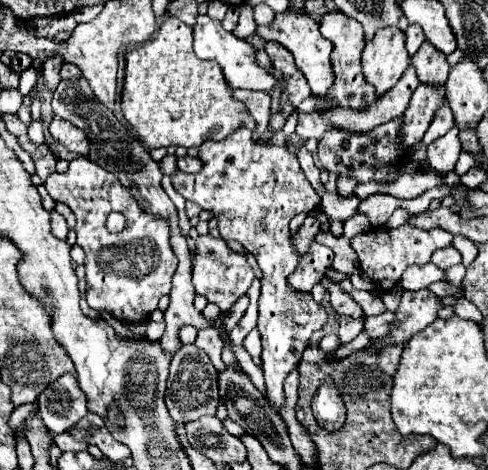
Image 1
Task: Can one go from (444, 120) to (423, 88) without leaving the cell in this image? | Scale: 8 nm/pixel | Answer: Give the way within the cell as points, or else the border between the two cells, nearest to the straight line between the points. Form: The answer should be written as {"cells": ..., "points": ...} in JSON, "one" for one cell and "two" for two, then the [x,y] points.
{"cells":"two","points":[[421,142],[424,133],[426,133],[428,127],[430,126],[430,123],[432,122],[434,113],[442,105],[444,105],[445,102]]}

